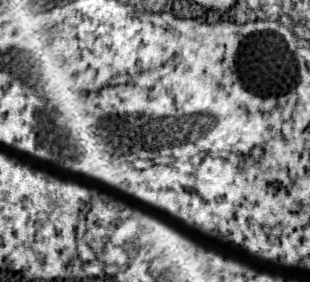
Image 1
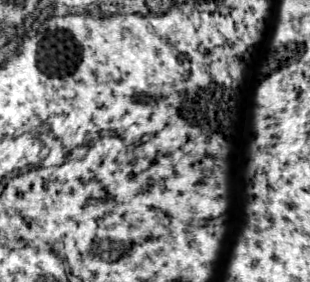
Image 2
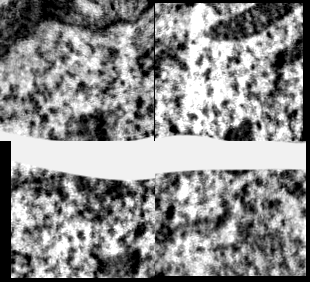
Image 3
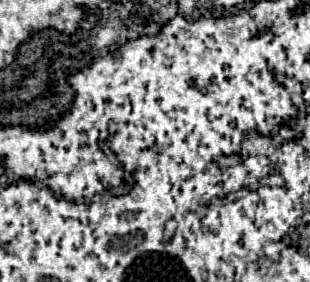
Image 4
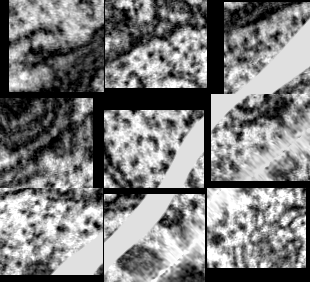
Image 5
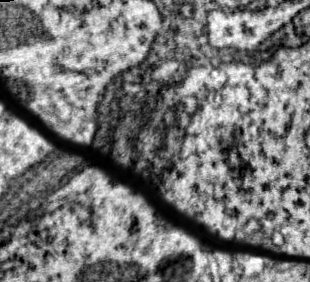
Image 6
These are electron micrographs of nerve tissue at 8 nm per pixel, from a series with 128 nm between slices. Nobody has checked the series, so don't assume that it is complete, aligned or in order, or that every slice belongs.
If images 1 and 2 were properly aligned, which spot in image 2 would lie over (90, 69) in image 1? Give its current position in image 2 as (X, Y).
(243, 48)

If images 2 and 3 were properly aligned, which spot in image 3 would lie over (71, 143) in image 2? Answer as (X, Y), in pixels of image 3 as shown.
(53, 123)

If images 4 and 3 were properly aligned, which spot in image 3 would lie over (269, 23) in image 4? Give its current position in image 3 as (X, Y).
(262, 9)

